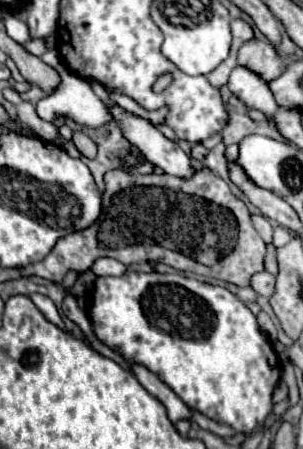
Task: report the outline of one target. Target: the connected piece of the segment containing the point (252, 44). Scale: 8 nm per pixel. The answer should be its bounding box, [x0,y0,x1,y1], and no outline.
[239,38,287,82]

